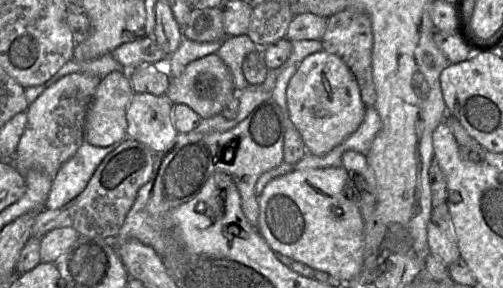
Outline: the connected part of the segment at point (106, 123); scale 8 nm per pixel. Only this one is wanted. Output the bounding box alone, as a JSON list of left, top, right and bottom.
[85,71,133,147]

